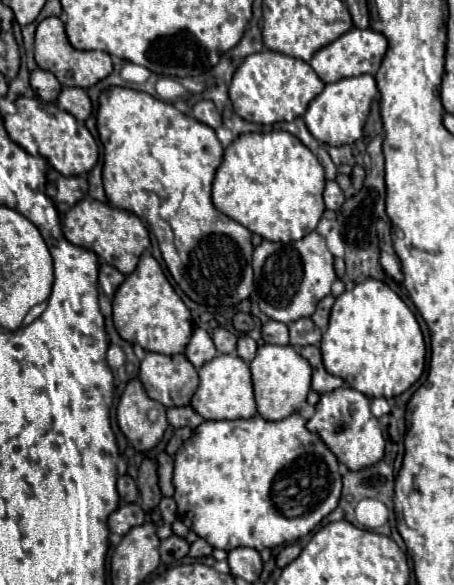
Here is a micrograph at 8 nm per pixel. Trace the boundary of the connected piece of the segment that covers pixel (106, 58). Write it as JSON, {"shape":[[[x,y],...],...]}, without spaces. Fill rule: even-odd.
{"shape":[[[57,16],[41,20],[39,26],[37,26],[37,32],[35,32],[35,62],[39,64],[39,68],[51,70],[63,86],[77,86],[77,88],[89,88],[95,82],[99,82],[101,78],[109,76],[111,70],[113,70],[113,62],[111,62],[111,56],[107,52],[75,50],[69,44],[67,34],[65,34],[65,26]]]}

